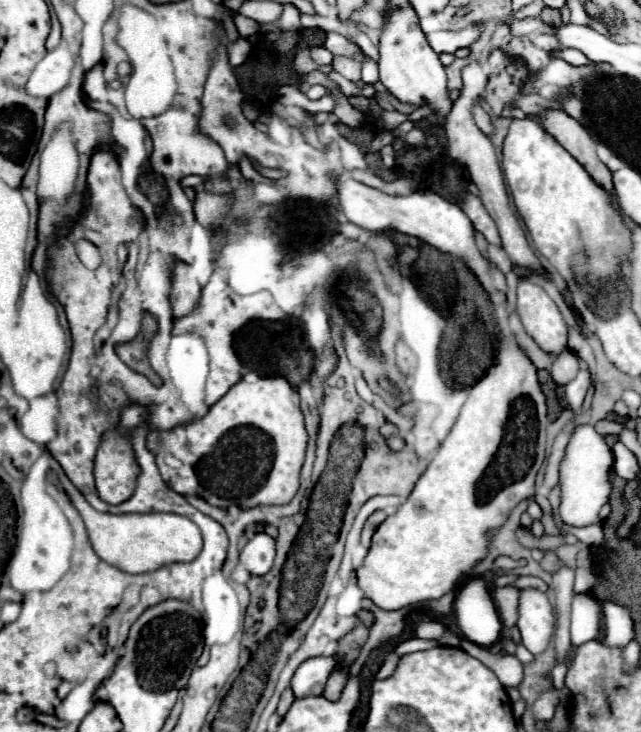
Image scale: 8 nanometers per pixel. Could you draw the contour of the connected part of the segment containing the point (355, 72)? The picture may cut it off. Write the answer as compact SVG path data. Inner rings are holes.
M336 56L334 62L332 62L332 66L334 66L334 70L340 72L344 78L348 78L348 80L352 80L352 82L358 82L358 80L360 80L360 68L362 68L362 66L360 66L358 60Z

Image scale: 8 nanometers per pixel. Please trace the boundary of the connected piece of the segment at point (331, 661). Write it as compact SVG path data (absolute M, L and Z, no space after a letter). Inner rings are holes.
M336 654L330 656L318 656L318 658L310 658L306 662L302 662L302 666L298 666L290 686L294 690L296 698L304 698L304 696L320 696L324 692L324 686L330 678L330 674L334 670L340 668L340 660Z

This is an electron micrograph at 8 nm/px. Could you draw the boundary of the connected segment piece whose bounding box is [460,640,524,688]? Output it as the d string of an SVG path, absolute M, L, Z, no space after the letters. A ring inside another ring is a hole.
M462 640L460 648L466 650L470 656L478 658L484 666L488 666L498 676L498 680L502 682L504 688L516 686L522 682L522 676L524 676L522 664L514 654L500 654L500 652L494 654L494 652L486 650L484 646L478 646L470 640Z

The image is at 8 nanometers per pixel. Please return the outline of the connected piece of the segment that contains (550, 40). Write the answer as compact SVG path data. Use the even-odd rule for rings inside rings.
M542 34L542 38L536 42L534 40L534 44L538 46L538 48L542 48L542 50L558 50L560 48L560 42L558 42L558 38L556 36L548 36L548 34Z

